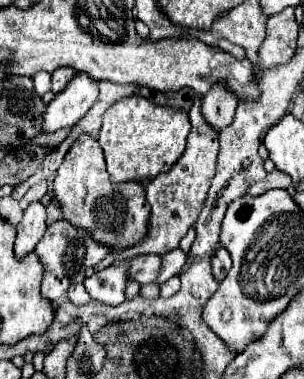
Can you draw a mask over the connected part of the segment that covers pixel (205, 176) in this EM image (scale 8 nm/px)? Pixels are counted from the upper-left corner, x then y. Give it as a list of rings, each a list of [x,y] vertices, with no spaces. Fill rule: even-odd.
[[[199,95],[195,97],[193,107],[189,109],[189,119],[191,119],[191,133],[187,137],[187,147],[185,147],[181,159],[169,171],[159,173],[155,179],[151,179],[145,187],[145,197],[147,197],[147,203],[151,205],[147,237],[143,241],[139,241],[137,245],[117,251],[115,259],[131,259],[141,253],[155,253],[161,257],[161,255],[177,249],[181,239],[189,231],[189,227],[195,225],[201,205],[205,201],[205,193],[209,189],[209,181],[213,179],[213,165],[217,159],[219,141],[217,141],[217,131],[201,115],[201,97]]]

